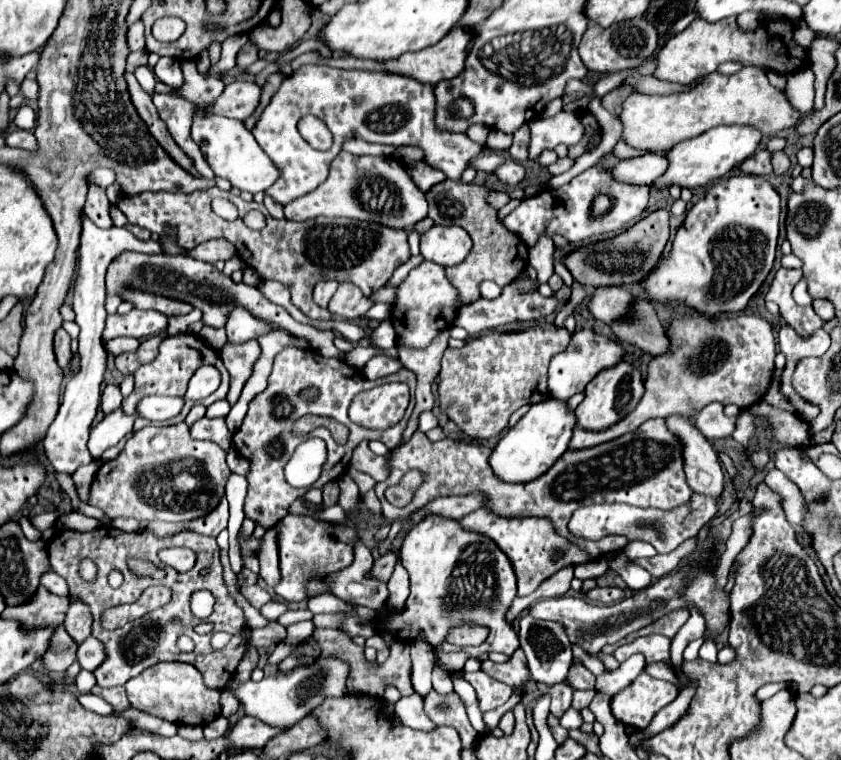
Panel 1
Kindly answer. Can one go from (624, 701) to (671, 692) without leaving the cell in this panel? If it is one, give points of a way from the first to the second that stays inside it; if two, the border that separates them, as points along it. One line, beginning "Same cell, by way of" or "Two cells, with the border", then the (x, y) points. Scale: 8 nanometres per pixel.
Same cell, by way of (639, 701)

